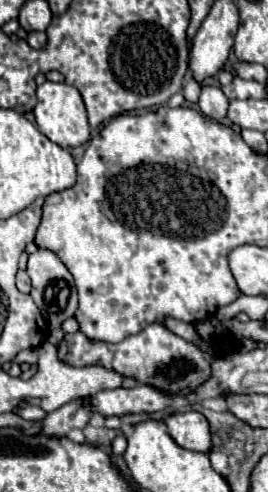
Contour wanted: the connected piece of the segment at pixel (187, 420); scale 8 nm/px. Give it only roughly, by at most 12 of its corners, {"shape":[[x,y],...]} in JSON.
{"shape":[[172,414],[166,426],[178,446],[210,452],[212,436],[204,414]]}

